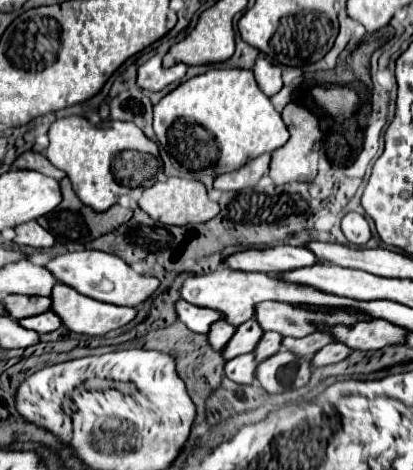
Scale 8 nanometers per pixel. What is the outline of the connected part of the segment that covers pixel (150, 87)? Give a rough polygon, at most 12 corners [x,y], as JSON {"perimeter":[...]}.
{"perimeter":[[154,55],[138,69],[138,85],[160,91],[186,75],[186,65],[162,67]]}

